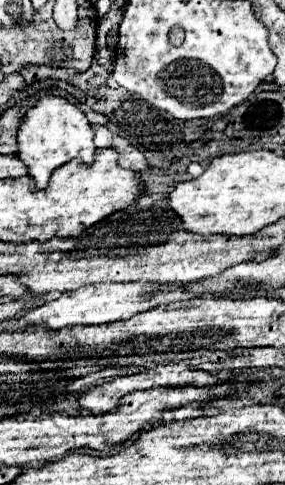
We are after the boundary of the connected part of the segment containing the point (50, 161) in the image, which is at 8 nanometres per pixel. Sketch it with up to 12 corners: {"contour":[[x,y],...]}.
{"contour":[[53,95],[27,111],[17,155],[39,189],[71,159],[93,163],[85,113]]}

